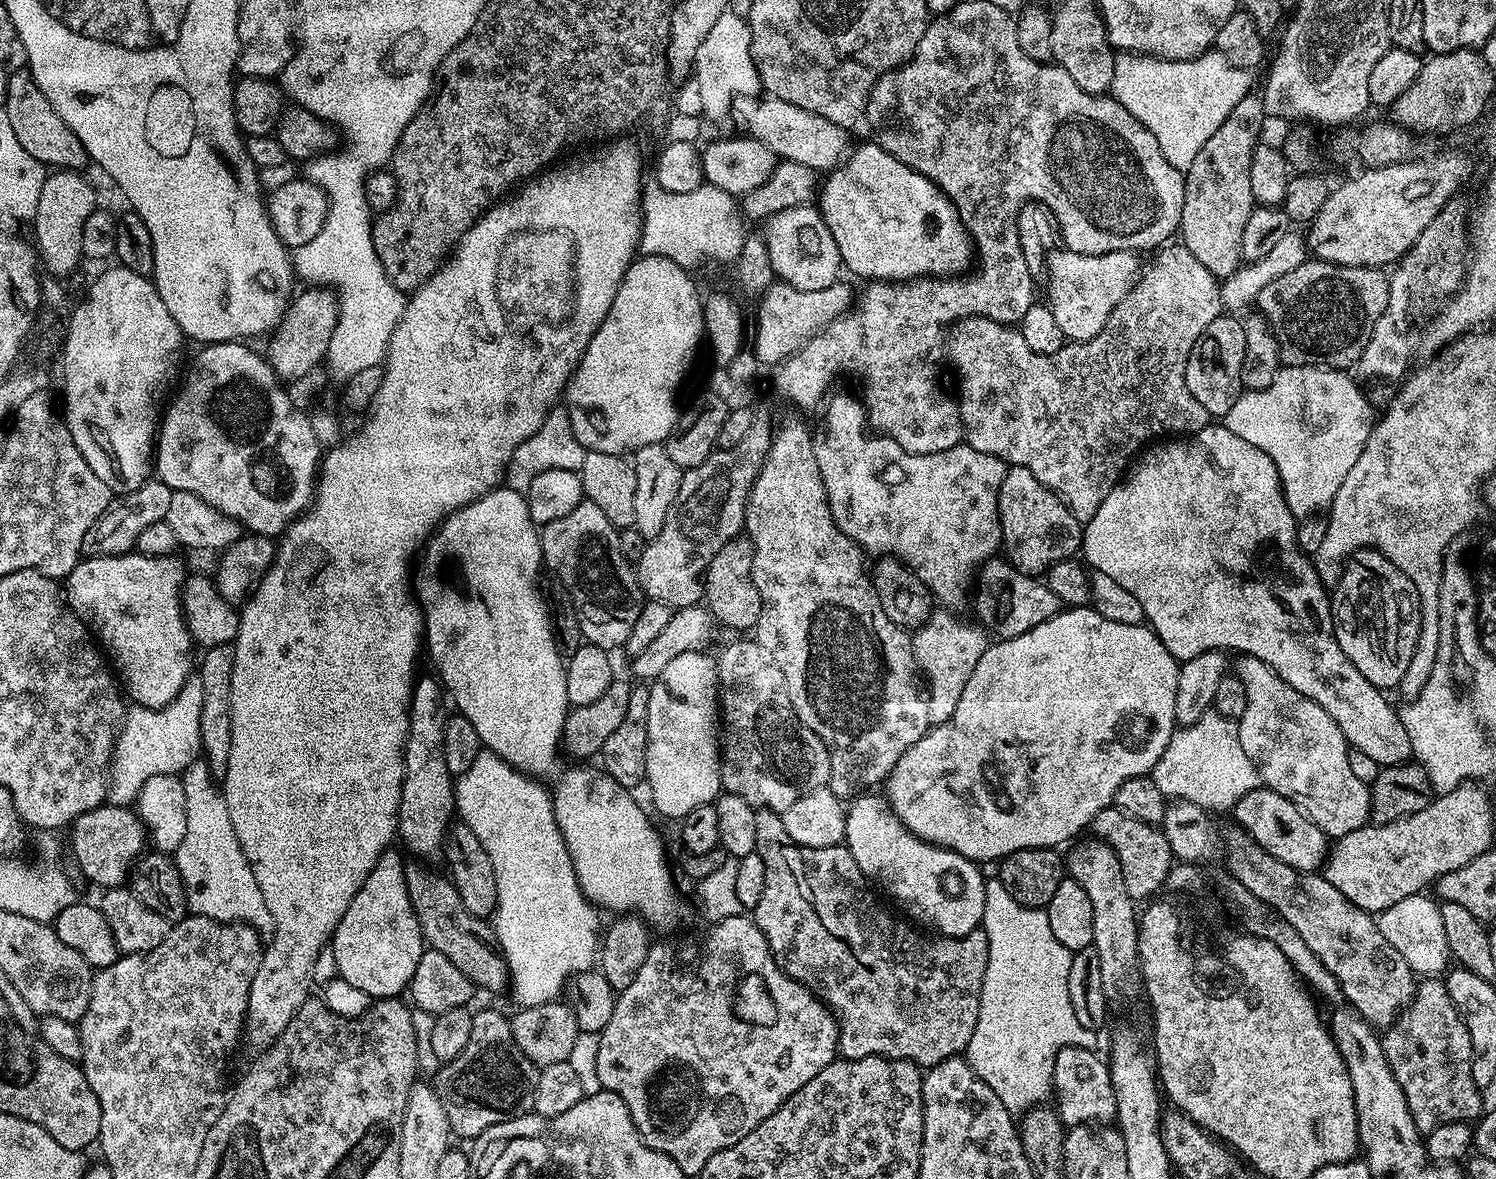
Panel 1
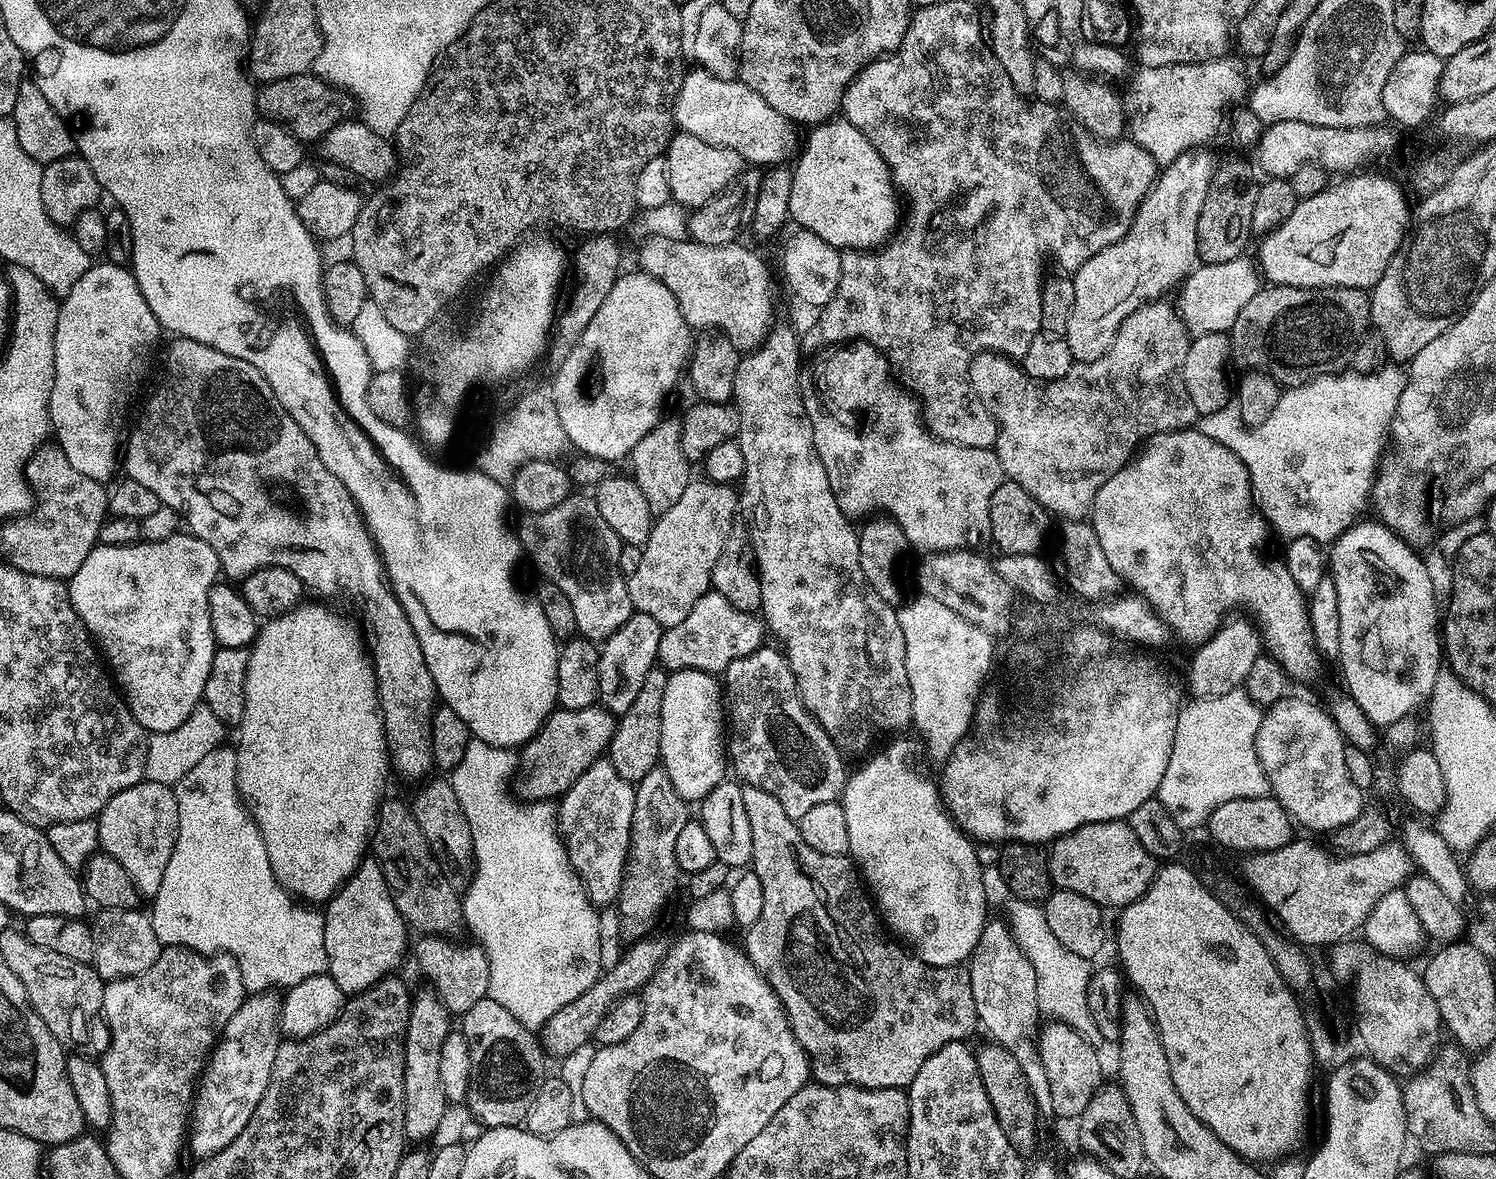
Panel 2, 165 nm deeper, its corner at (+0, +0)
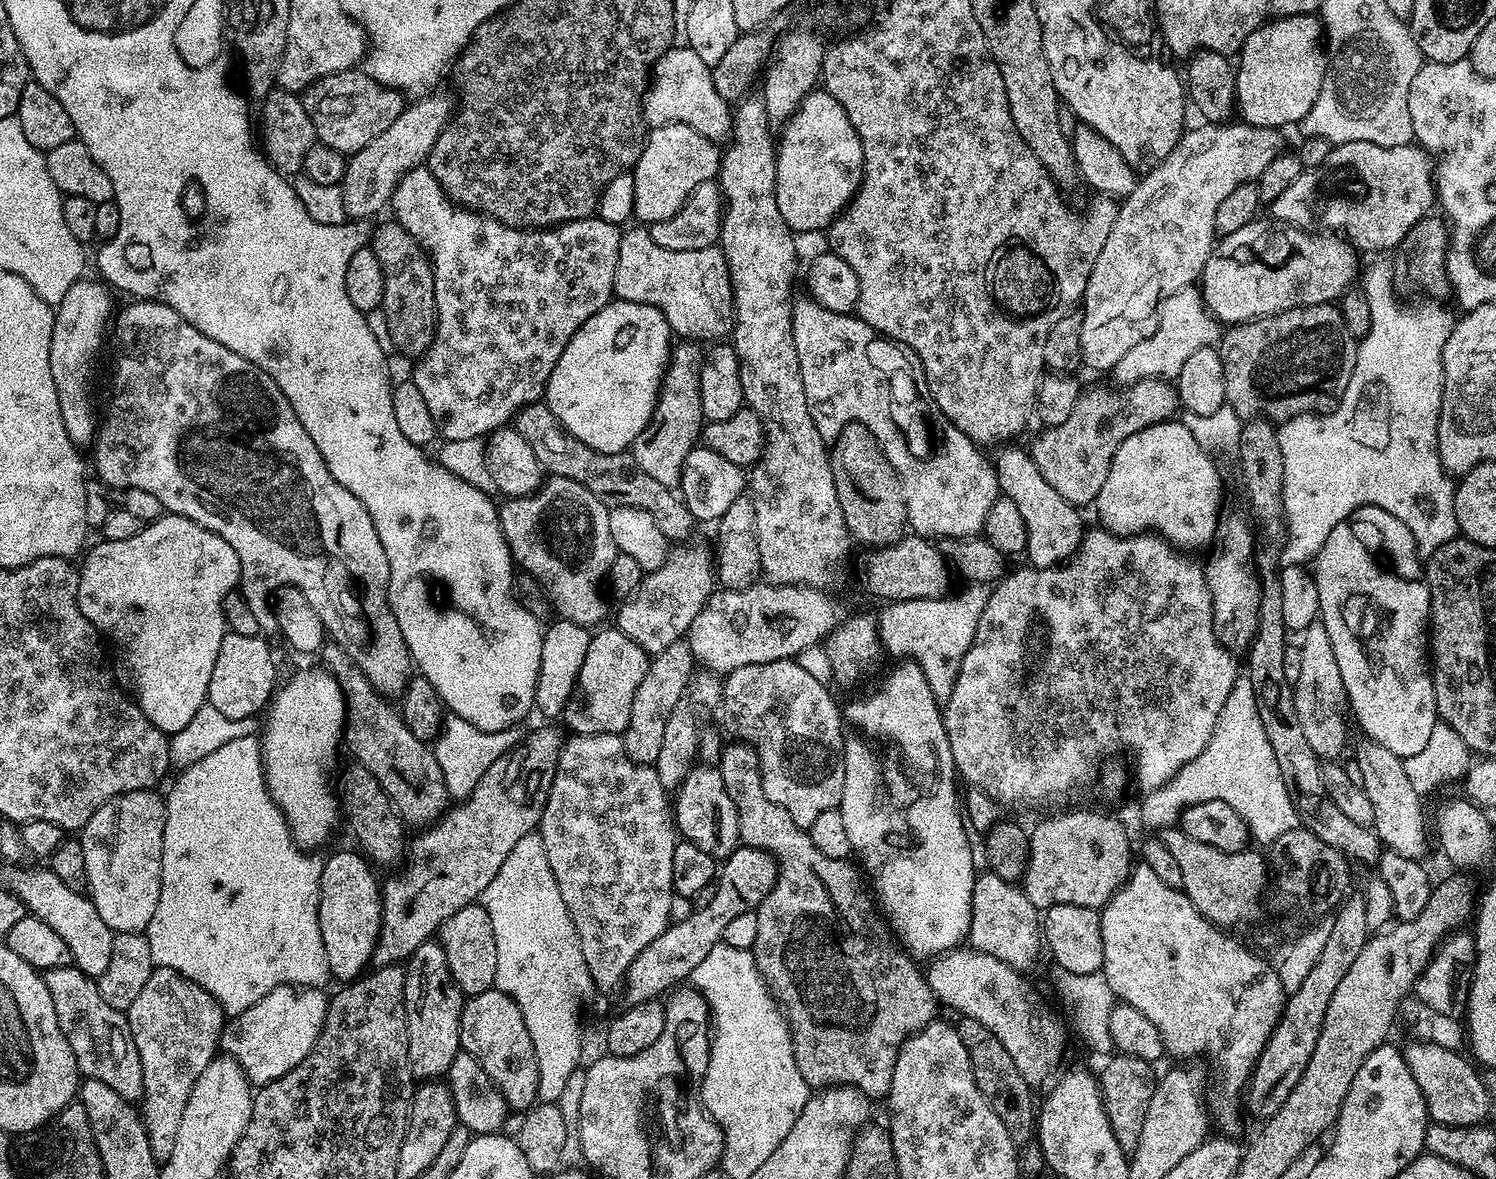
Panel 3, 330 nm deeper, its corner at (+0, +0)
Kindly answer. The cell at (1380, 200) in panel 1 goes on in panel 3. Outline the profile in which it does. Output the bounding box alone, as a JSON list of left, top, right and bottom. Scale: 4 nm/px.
[1202,218,1357,326]

